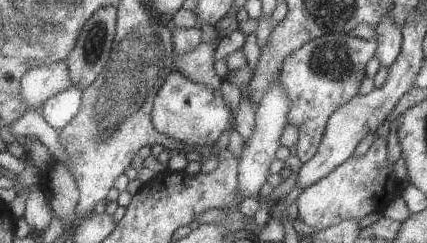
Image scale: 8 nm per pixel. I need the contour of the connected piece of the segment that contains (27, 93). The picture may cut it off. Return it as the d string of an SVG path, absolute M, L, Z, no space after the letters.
M65 61L35 66L23 74L20 96L28 109L40 108L52 97L65 91L70 83Z

